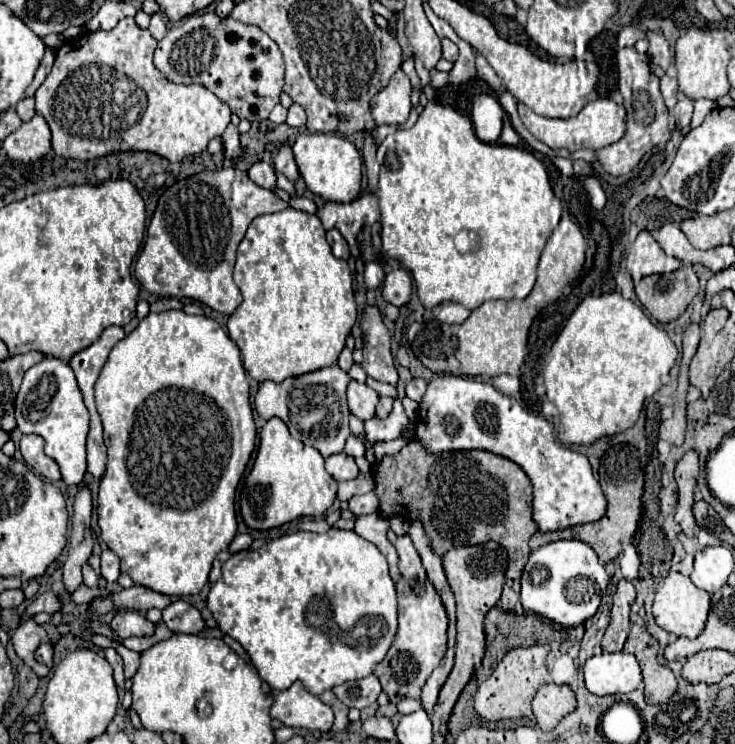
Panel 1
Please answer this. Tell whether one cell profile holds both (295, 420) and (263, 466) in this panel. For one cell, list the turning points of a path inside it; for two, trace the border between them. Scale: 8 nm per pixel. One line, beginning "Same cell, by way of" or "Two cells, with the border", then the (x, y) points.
Two cells, with the border (267, 422), (272, 417), (279, 417), (284, 421), (288, 431), (296, 439), (299, 439), (306, 445), (315, 447), (322, 454), (322, 457), (325, 458)

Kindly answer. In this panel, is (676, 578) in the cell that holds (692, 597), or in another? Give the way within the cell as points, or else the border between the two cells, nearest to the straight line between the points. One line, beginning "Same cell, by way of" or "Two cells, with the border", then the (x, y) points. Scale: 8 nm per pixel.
Same cell, by way of (683, 591)

